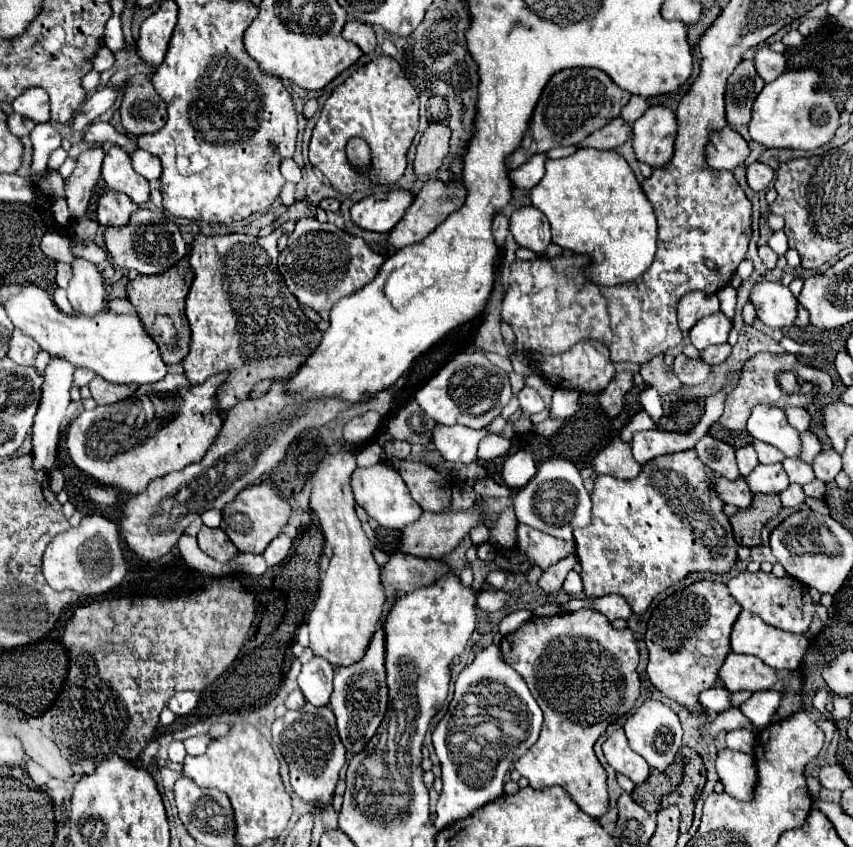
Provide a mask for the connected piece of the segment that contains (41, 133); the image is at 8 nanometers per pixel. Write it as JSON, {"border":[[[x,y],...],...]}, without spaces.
{"border":[[[40,123],[34,127],[30,139],[34,145],[34,153],[32,153],[32,165],[30,165],[28,179],[36,181],[48,169],[48,157],[52,155],[52,151],[60,147],[62,137],[50,123]]]}

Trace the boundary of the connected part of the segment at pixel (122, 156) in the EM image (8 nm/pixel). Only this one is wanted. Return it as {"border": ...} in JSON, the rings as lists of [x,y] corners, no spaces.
{"border":[[[112,147],[106,153],[102,165],[102,179],[106,183],[106,189],[126,193],[136,205],[148,201],[150,195],[148,181],[132,169],[130,155],[122,147]]]}

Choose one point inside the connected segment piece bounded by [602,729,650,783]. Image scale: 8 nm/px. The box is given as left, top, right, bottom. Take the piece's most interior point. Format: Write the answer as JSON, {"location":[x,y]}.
{"location":[616,750]}

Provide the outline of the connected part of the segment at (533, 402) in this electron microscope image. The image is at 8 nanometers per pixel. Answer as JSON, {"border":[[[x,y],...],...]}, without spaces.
{"border":[[[524,387],[518,395],[518,401],[520,401],[520,407],[524,413],[542,413],[546,409],[546,403],[544,399],[530,387]]]}

